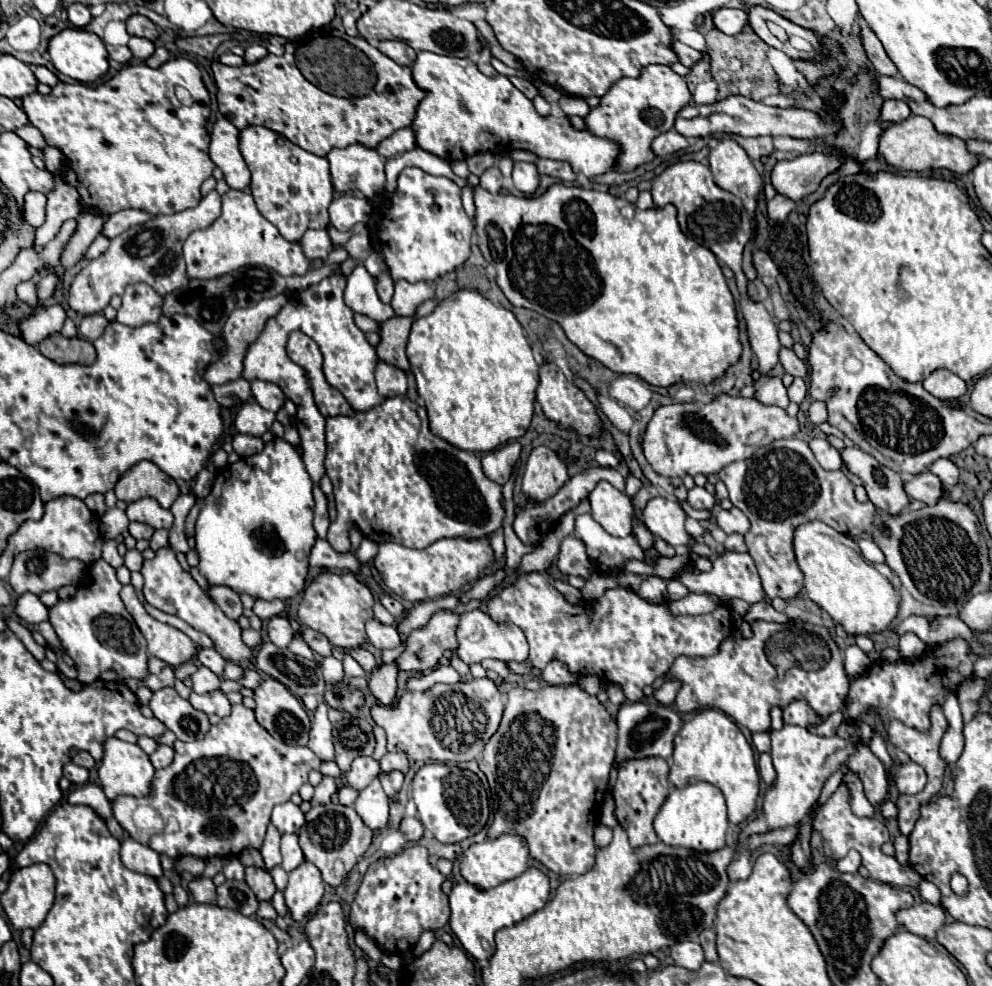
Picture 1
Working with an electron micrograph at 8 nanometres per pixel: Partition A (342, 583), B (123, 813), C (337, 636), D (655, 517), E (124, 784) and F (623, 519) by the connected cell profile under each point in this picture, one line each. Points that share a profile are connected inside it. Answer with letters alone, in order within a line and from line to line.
A C
B
D
E
F

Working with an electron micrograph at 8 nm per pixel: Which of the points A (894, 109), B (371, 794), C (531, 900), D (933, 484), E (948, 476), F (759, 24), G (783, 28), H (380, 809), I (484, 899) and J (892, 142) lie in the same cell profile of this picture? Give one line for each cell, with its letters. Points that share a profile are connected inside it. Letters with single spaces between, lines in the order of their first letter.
A
B H
C I
D
E
F G
J

